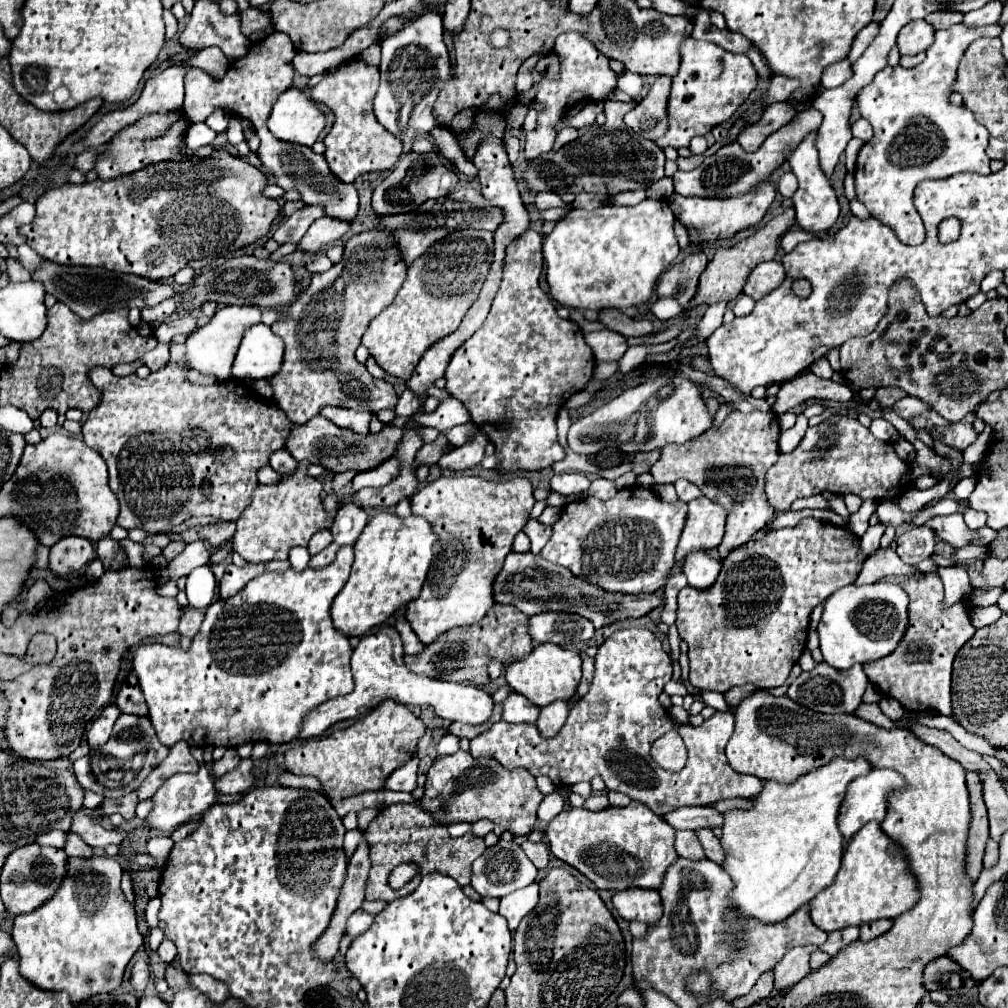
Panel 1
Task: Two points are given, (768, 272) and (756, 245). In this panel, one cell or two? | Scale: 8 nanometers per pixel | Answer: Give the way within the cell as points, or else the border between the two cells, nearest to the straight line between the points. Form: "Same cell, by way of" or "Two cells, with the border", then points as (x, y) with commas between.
Two cells, with the border (742, 294), (742, 289), (744, 288), (744, 285), (746, 284), (746, 281), (748, 280), (750, 273), (760, 263), (774, 260)

